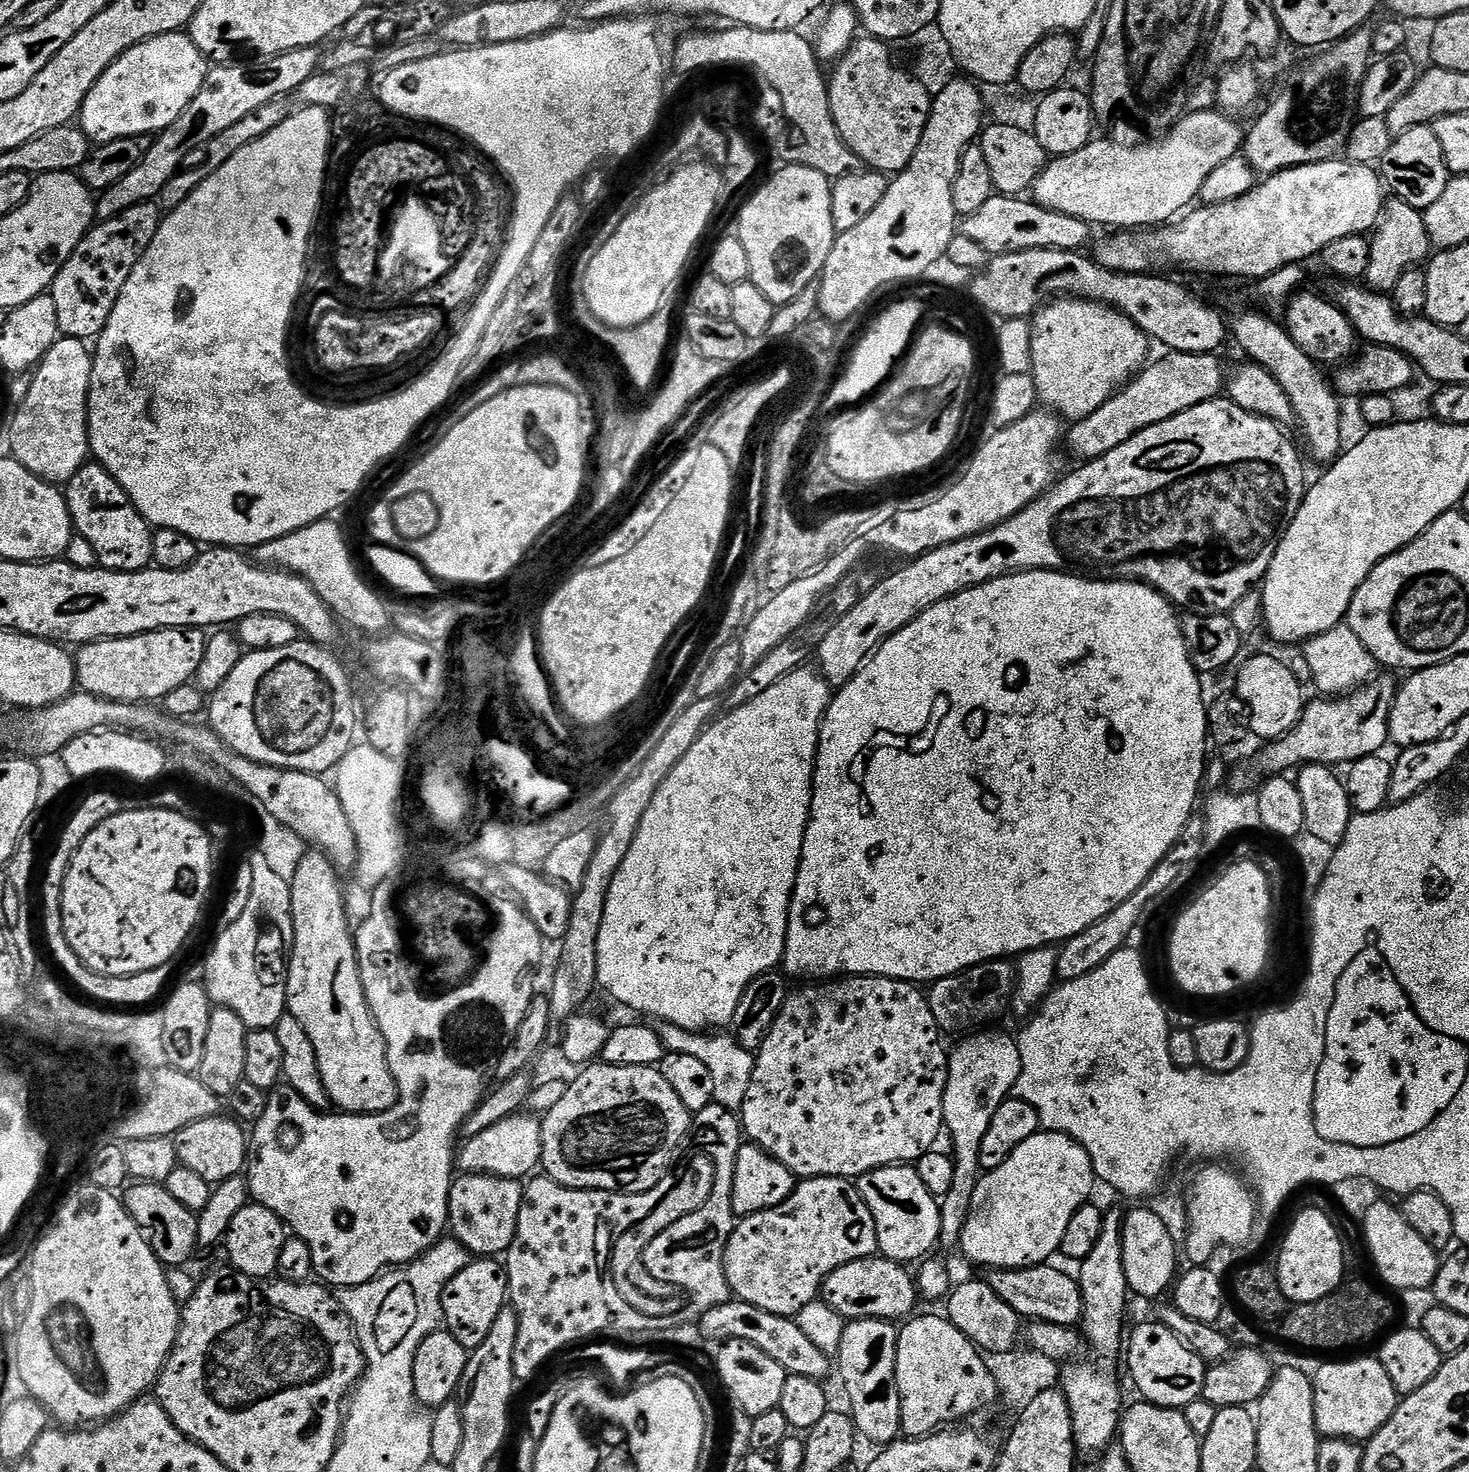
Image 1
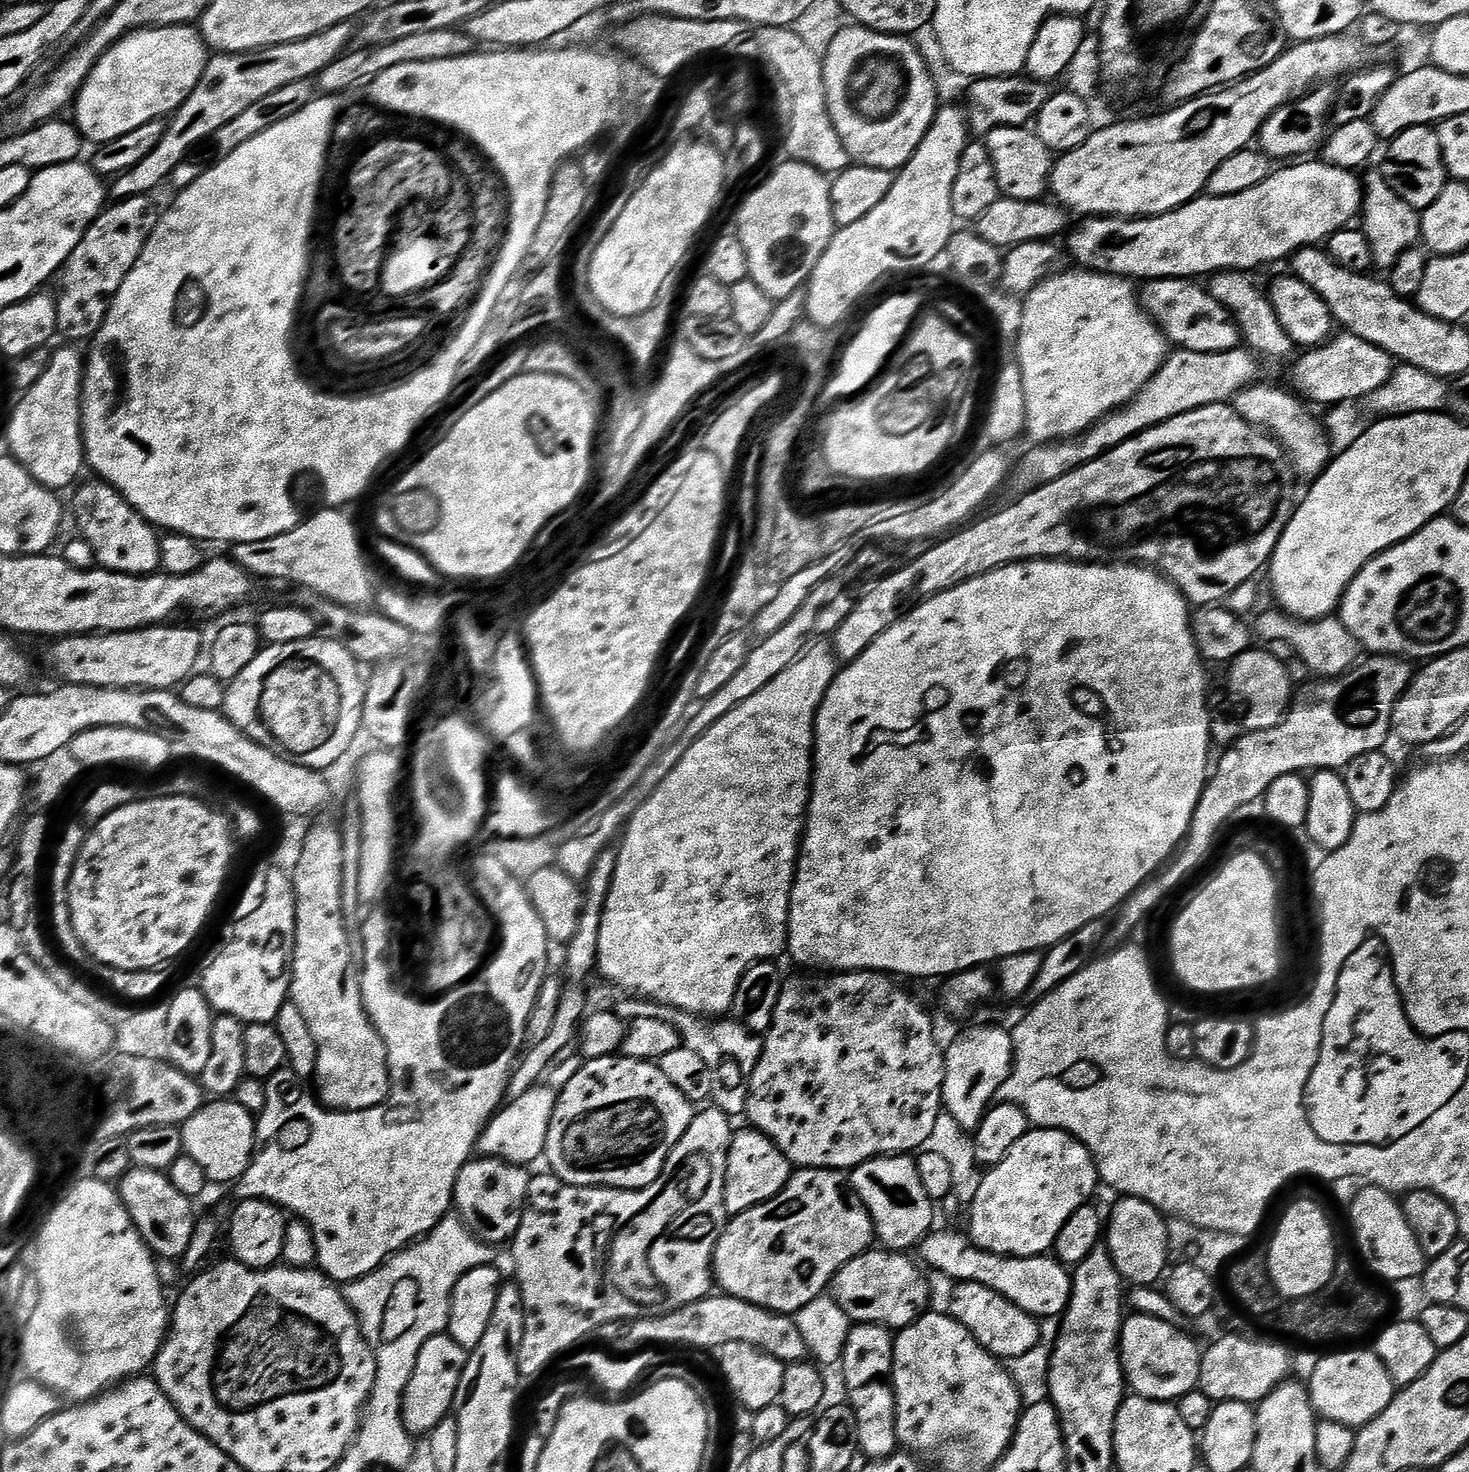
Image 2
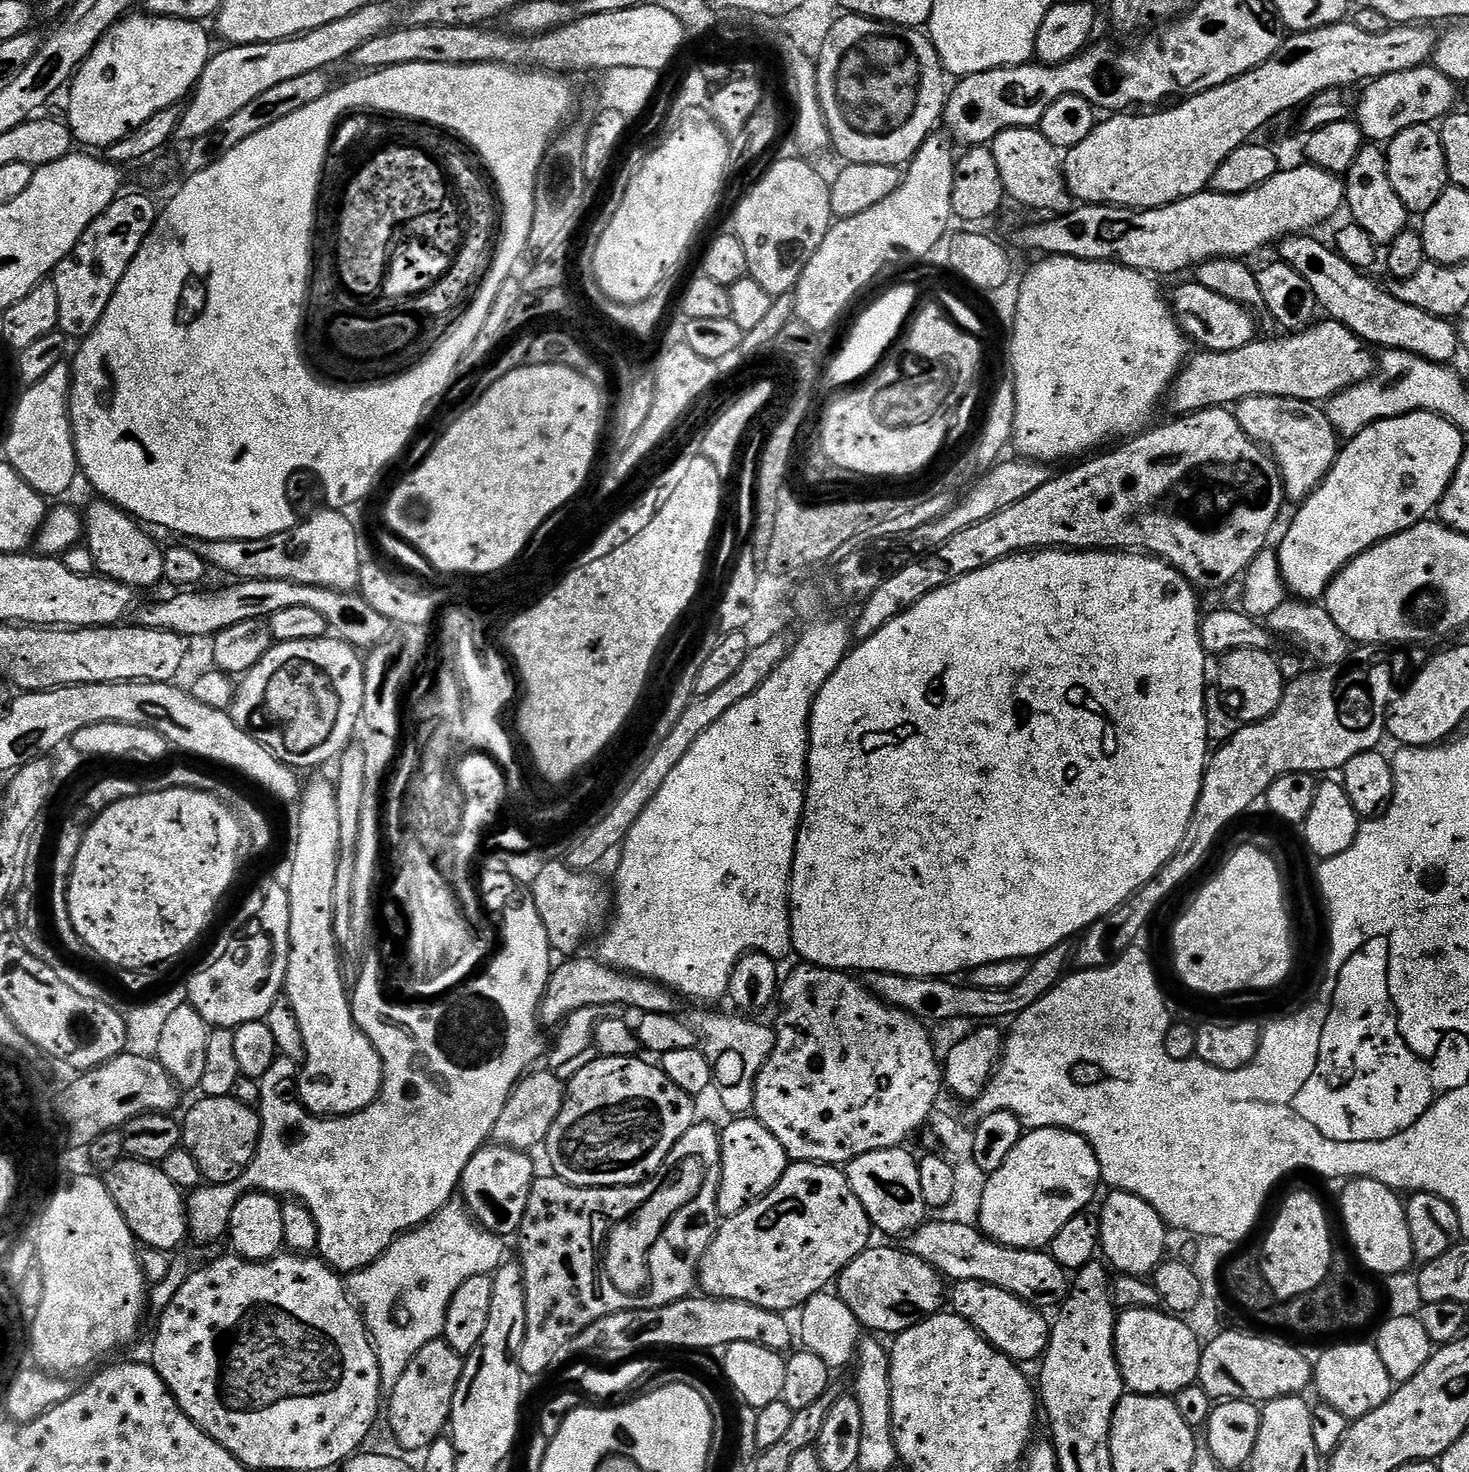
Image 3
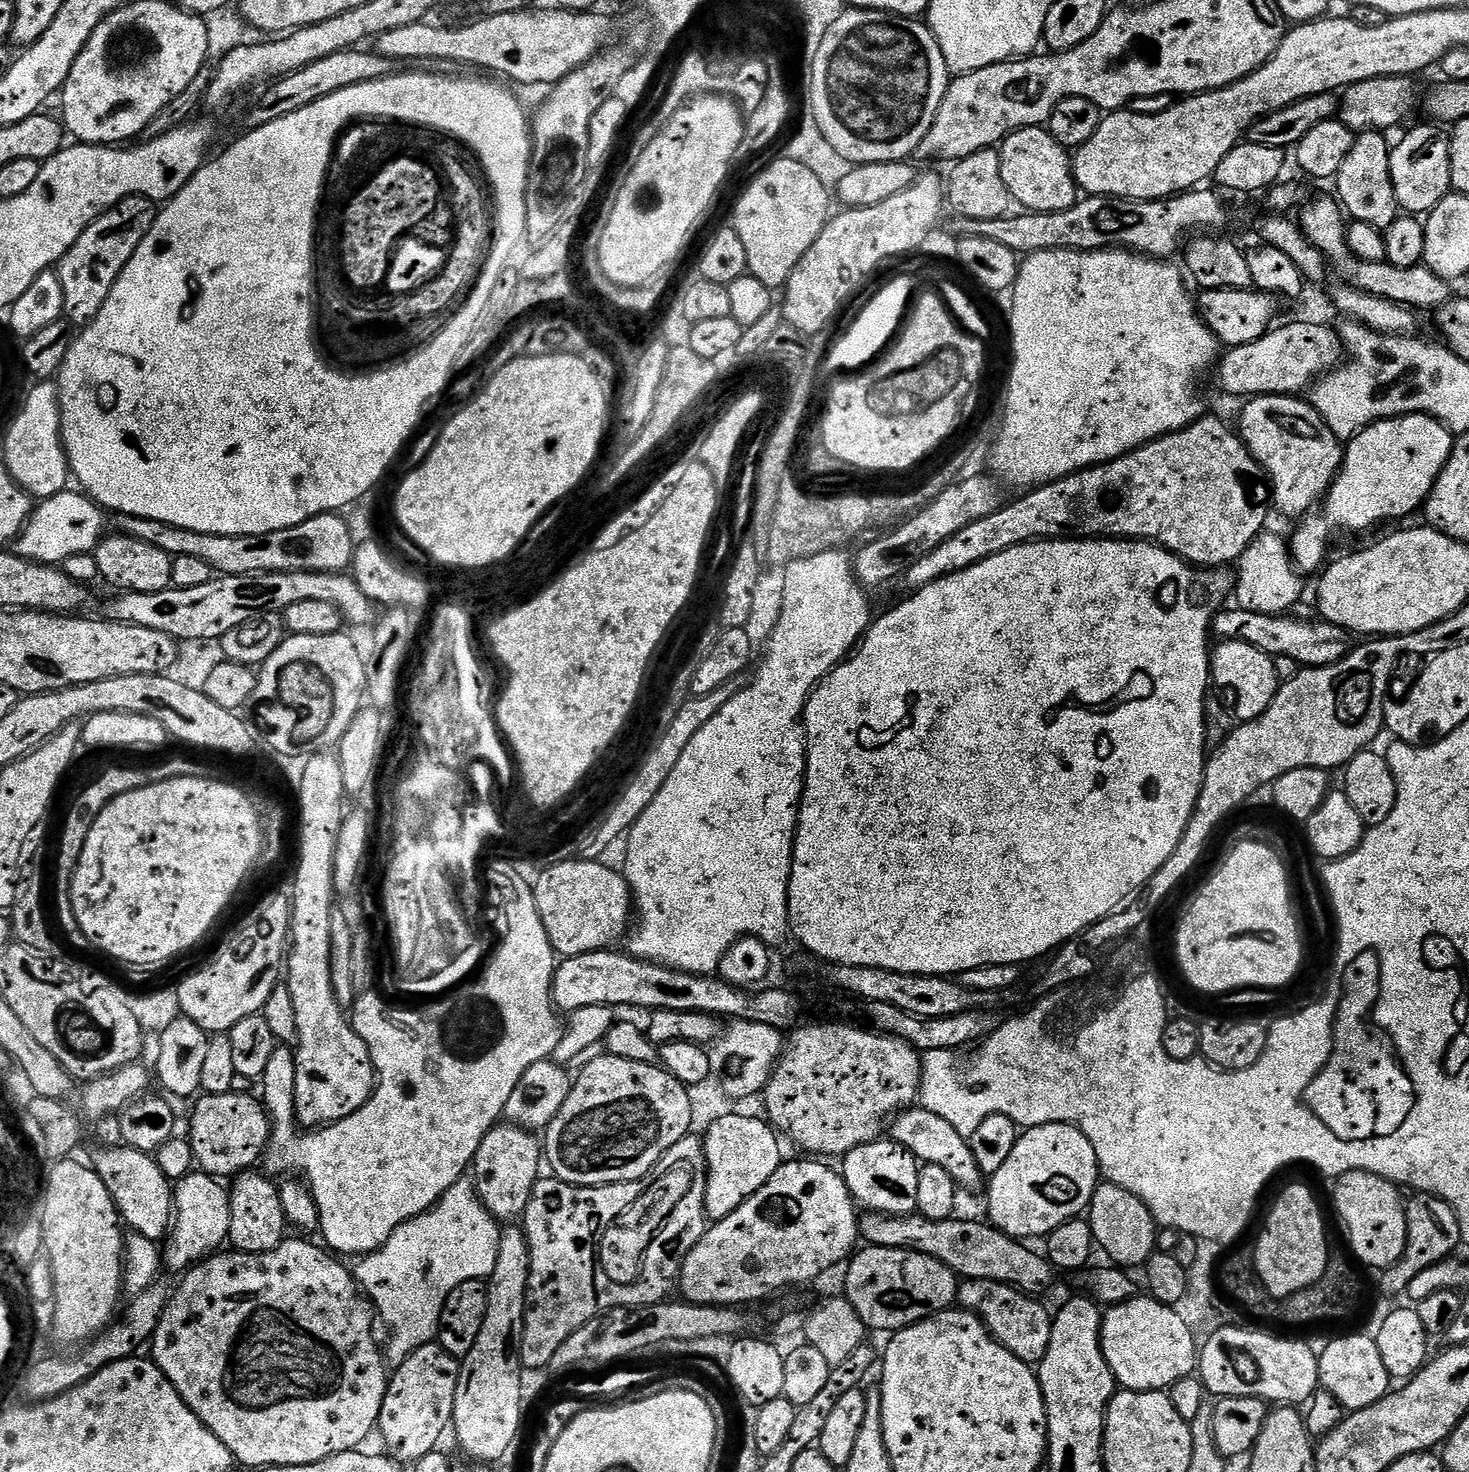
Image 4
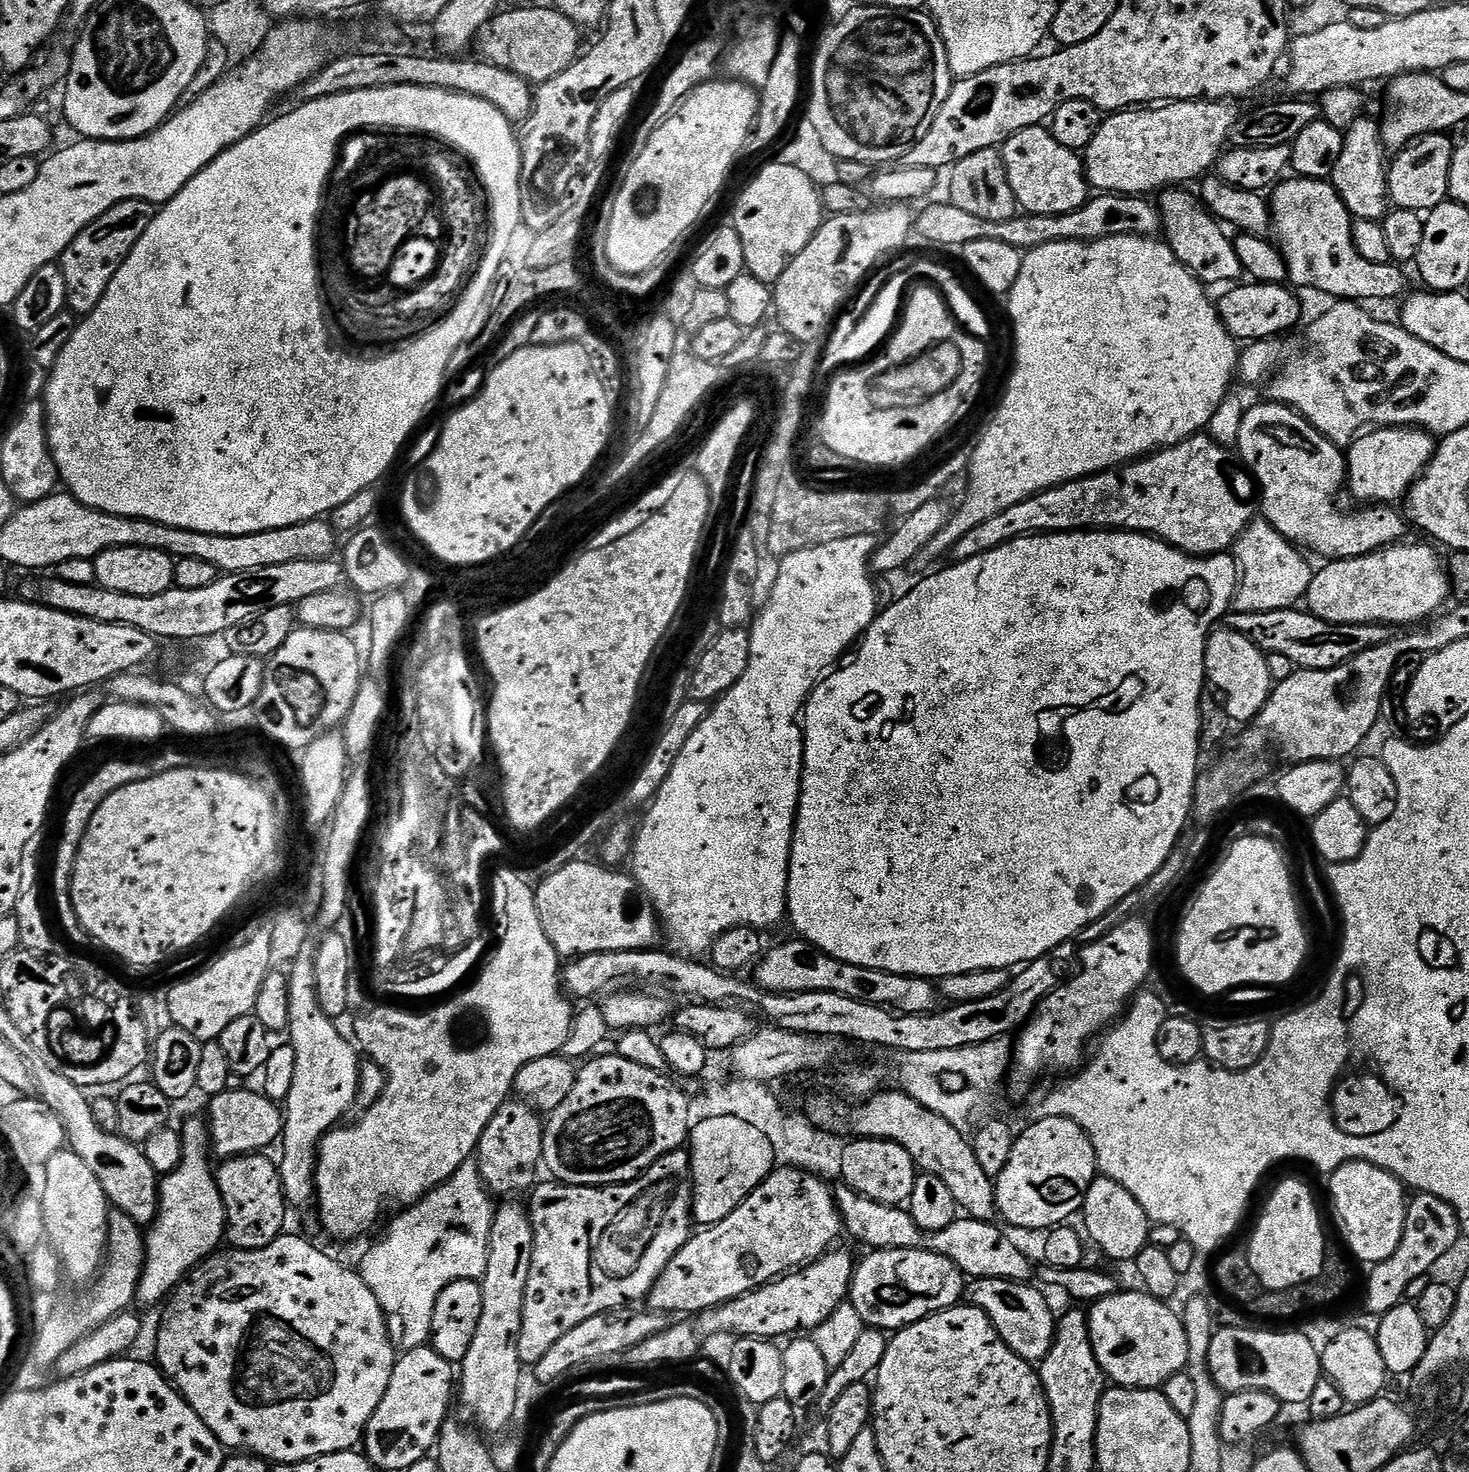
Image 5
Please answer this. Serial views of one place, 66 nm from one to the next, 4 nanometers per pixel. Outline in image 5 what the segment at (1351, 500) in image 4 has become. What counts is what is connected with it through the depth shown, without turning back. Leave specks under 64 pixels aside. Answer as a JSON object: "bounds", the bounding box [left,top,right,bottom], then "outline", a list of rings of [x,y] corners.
{"bounds":[1346,428,1437,506],"outline":[[[1381,428],[1365,431],[1352,441],[1346,452],[1348,465],[1347,491],[1353,492],[1360,502],[1367,502],[1372,506],[1392,506],[1403,501],[1412,487],[1414,481],[1424,475],[1424,470],[1432,461],[1432,455],[1436,453],[1437,441],[1431,432],[1423,428]]]}

